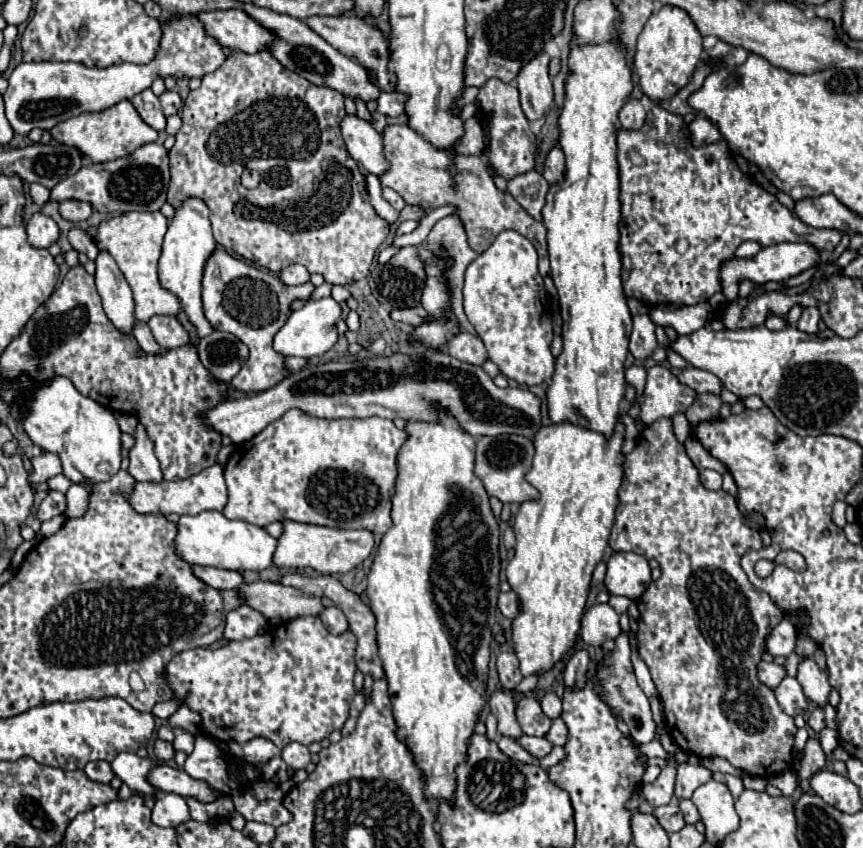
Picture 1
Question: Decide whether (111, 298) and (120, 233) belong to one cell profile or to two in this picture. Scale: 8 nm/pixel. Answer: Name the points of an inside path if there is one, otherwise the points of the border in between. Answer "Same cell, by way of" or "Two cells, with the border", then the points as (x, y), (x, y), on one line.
Two cells, with the border (99, 250), (107, 251), (114, 258), (116, 265), (122, 271), (122, 275), (124, 275), (128, 285), (132, 288), (135, 318), (137, 320)

